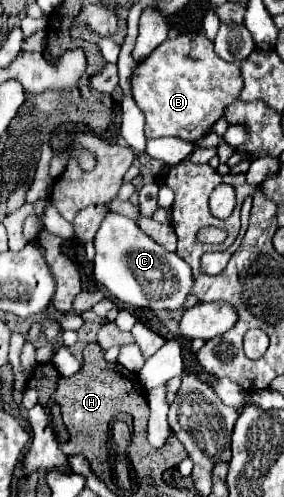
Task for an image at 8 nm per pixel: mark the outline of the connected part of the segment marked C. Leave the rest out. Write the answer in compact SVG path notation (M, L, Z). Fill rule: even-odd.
M109 212L95 236L95 248L95 280L117 300L149 310L185 310L185 302L195 282L191 266L179 258L177 252L165 250L143 234L135 220Z

